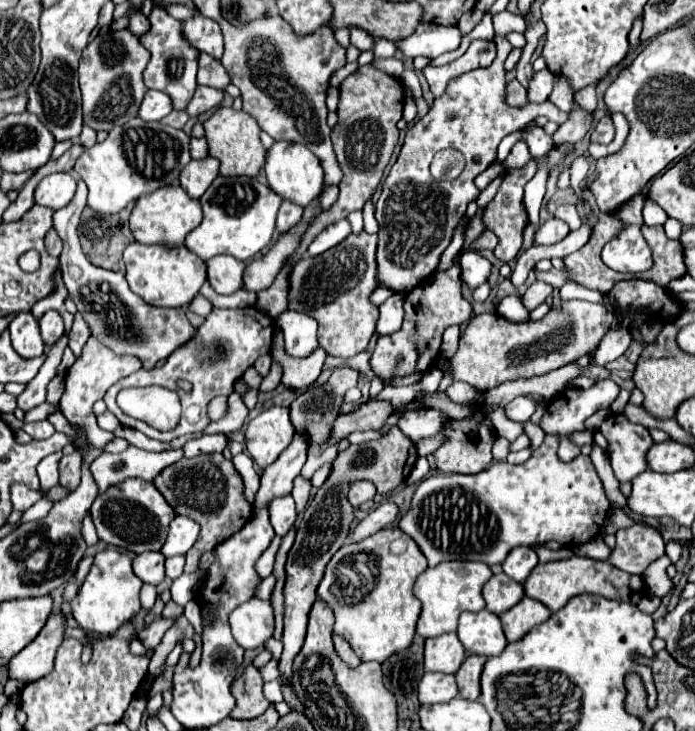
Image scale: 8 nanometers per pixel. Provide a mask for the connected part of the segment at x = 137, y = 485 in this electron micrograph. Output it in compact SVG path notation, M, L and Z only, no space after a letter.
M127 479L125 483L111 487L107 493L95 499L91 505L91 517L101 541L127 549L131 553L145 553L159 551L163 547L175 511L169 507L169 503L165 503L165 497L153 483L143 479Z

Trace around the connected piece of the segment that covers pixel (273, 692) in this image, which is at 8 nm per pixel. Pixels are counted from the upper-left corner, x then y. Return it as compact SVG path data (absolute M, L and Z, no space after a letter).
M269 681L269 683L265 683L265 697L267 697L271 703L279 703L279 701L283 701L279 681Z

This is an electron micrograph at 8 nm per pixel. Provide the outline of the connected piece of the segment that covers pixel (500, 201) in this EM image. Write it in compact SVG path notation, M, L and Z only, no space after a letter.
M531 161L527 167L523 169L511 169L507 171L507 175L503 177L503 183L495 195L495 199L487 205L485 209L485 227L491 229L497 237L499 237L499 245L495 247L495 257L501 261L511 261L517 257L519 249L521 249L521 241L523 241L523 229L527 223L527 211L523 207L523 187L525 183L535 175L537 165L535 161Z

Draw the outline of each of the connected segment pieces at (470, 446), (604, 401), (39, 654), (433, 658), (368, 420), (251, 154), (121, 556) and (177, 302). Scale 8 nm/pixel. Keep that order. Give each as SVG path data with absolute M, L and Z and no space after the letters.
M473 413L469 415L469 419L449 419L441 427L441 433L445 435L445 441L433 453L435 467L439 473L463 473L463 475L479 473L493 461L491 447L497 437L497 431L487 413Z
M601 379L597 381L593 387L589 389L575 389L575 387L569 387L569 389L563 389L559 395L555 395L547 409L545 409L545 415L541 419L541 429L545 433L551 433L551 435L561 435L561 443L559 443L559 459L561 461L571 461L573 457L579 455L579 447L576 444L567 441L567 435L573 433L573 431L579 431L583 429L583 421L593 415L595 411L599 409L607 409L619 395L619 385L613 381L613 379Z
M53 613L37 639L29 643L21 653L17 653L9 663L9 675L11 679L23 679L23 681L37 681L45 677L55 663L57 647L65 639L65 615Z
M445 633L425 641L425 671L457 673L467 653L455 633Z
M369 401L369 403L359 405L357 411L341 413L331 431L331 439L325 443L325 447L333 445L335 441L347 437L353 431L381 429L391 415L393 415L393 407L389 401Z
M219 107L203 123L203 127L205 127L205 139L209 143L209 155L219 159L219 163L221 163L221 175L255 177L259 173L259 169L265 165L267 151L263 149L263 145L259 141L261 127L251 115L245 115L243 111L235 111L233 107Z
M105 549L95 555L91 571L87 573L77 597L71 601L73 617L81 629L109 635L123 623L129 623L139 611L139 591L143 581L131 569L131 557L119 549Z
M131 243L123 253L127 265L129 287L141 295L147 303L157 307L183 307L189 305L197 295L199 287L207 279L207 265L185 245L175 249L165 249L161 245L141 245Z

